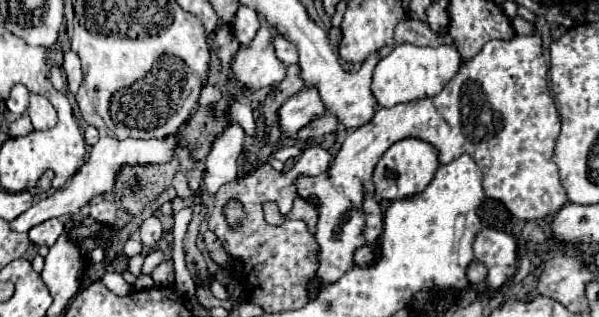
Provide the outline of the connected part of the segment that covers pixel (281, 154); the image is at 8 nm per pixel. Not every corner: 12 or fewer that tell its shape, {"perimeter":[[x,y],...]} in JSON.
{"perimeter":[[294,145],[277,149],[273,157],[285,163],[302,151]]}

